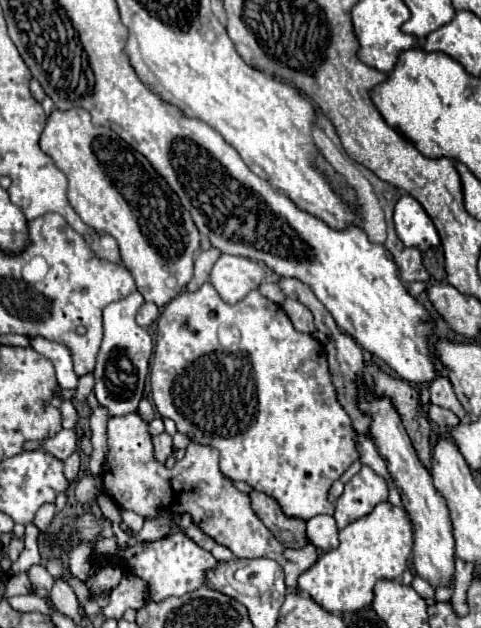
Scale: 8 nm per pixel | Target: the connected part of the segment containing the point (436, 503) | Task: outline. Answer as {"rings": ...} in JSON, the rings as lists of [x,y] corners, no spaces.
{"rings":[[[370,388],[364,390],[360,408],[372,418],[372,438],[380,456],[388,464],[388,472],[394,478],[394,484],[402,496],[404,510],[414,522],[414,570],[420,578],[424,578],[432,588],[452,586],[454,580],[454,532],[452,518],[442,494],[434,488],[430,472],[418,460],[416,450],[400,422],[398,412],[394,410],[388,398],[378,398]]]}

